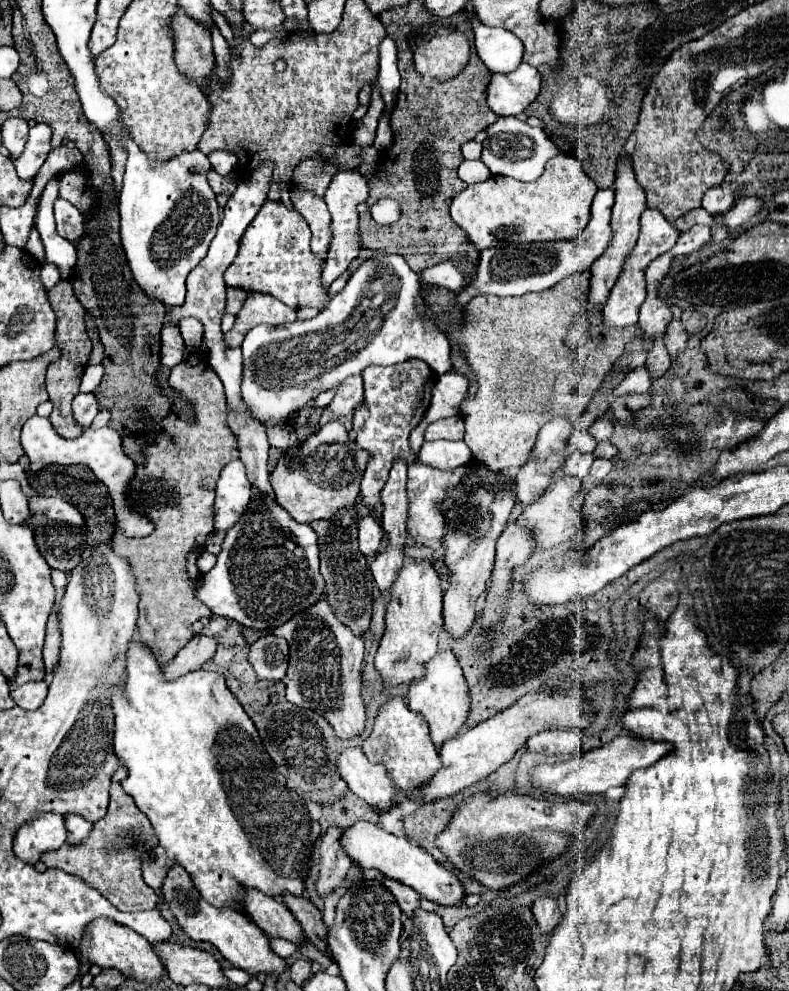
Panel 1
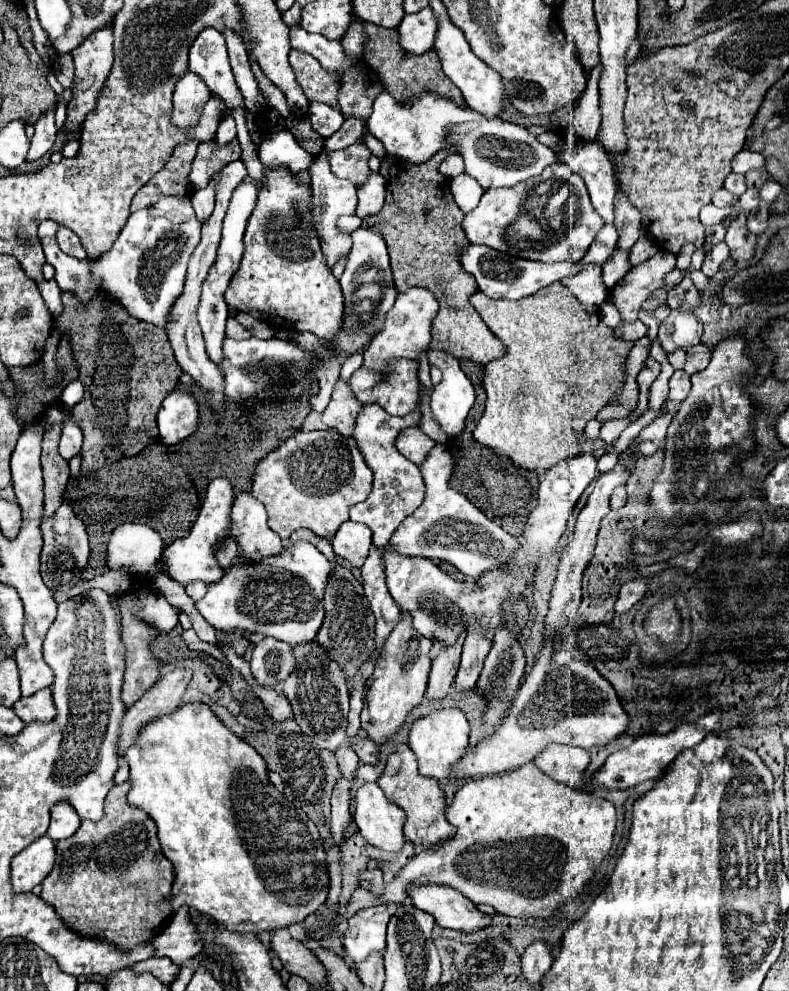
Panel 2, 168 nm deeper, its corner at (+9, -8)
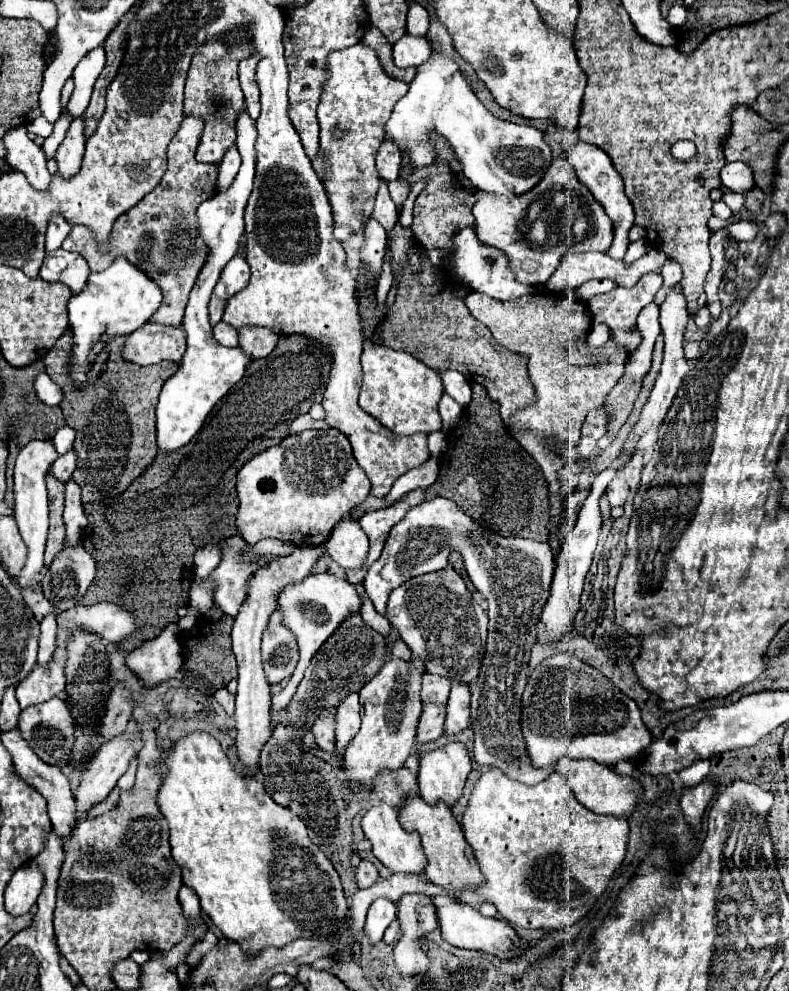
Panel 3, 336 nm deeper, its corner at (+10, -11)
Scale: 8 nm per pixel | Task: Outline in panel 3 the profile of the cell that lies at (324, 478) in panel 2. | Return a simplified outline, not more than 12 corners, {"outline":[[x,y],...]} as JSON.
{"outline":[[290,434],[238,472],[248,544],[324,542],[370,494],[348,438]]}

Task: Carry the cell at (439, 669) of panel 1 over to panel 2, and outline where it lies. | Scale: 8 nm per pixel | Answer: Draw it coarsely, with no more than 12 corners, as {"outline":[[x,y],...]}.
{"outline":[[459,709],[413,723],[409,747],[421,775],[449,779],[469,747]]}

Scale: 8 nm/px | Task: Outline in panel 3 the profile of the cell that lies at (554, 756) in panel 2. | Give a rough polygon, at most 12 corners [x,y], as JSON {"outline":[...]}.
{"outline":[[560,758],[576,798],[596,814],[630,816],[640,782],[594,760]]}

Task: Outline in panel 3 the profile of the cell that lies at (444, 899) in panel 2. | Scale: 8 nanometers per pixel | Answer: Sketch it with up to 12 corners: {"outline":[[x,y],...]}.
{"outline":[[452,900],[436,908],[442,938],[458,948],[516,956],[506,920]]}

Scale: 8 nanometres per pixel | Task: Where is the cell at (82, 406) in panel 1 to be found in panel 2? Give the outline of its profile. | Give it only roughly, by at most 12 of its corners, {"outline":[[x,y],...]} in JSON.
{"outline":[[67,413],[59,455],[71,461],[83,443],[79,425]]}

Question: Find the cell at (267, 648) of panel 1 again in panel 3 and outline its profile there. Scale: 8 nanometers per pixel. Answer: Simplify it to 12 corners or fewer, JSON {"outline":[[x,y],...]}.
{"outline":[[278,612],[262,636],[262,664],[270,686],[286,682],[298,646]]}

